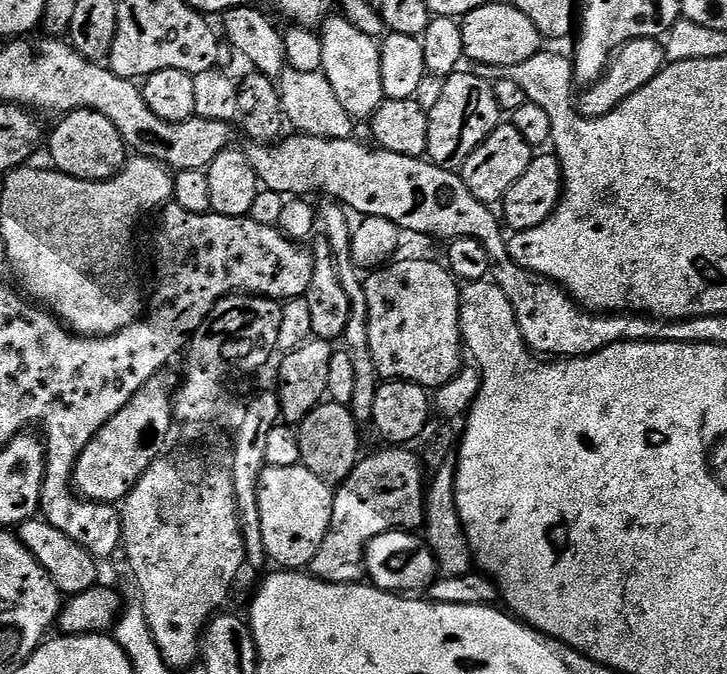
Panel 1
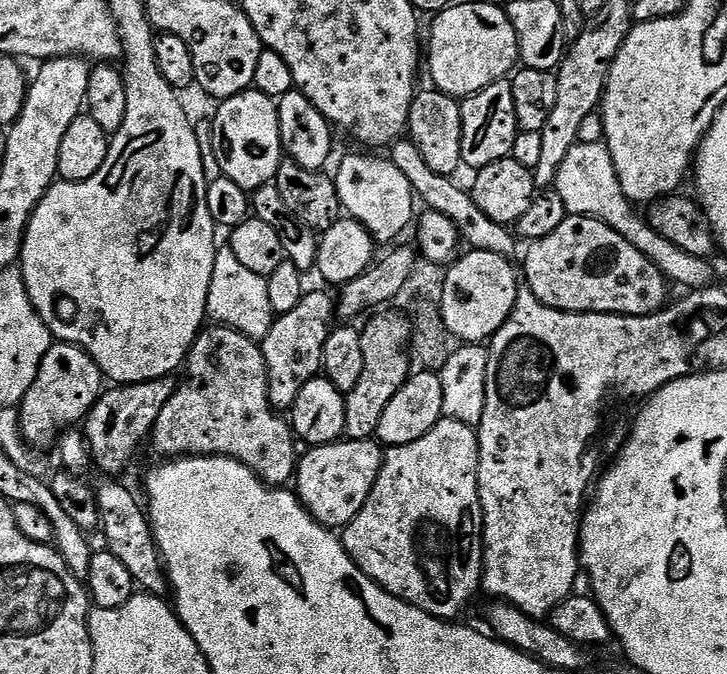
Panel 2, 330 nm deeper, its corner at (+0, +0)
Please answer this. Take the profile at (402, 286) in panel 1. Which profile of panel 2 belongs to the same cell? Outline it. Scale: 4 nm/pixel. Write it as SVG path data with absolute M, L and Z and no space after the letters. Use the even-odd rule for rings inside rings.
M403 315L376 316L360 333L363 355L362 376L358 384L346 393L346 426L344 436L349 440L371 440L378 430L382 410L390 403L390 398L408 381L410 367L410 327Z

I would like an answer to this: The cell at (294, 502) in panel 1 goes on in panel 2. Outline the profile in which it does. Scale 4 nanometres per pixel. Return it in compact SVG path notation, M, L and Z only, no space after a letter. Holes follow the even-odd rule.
M341 438L335 444L318 444L299 457L294 473L294 491L302 506L319 524L342 530L366 506L370 490L382 470L385 449L375 439Z

